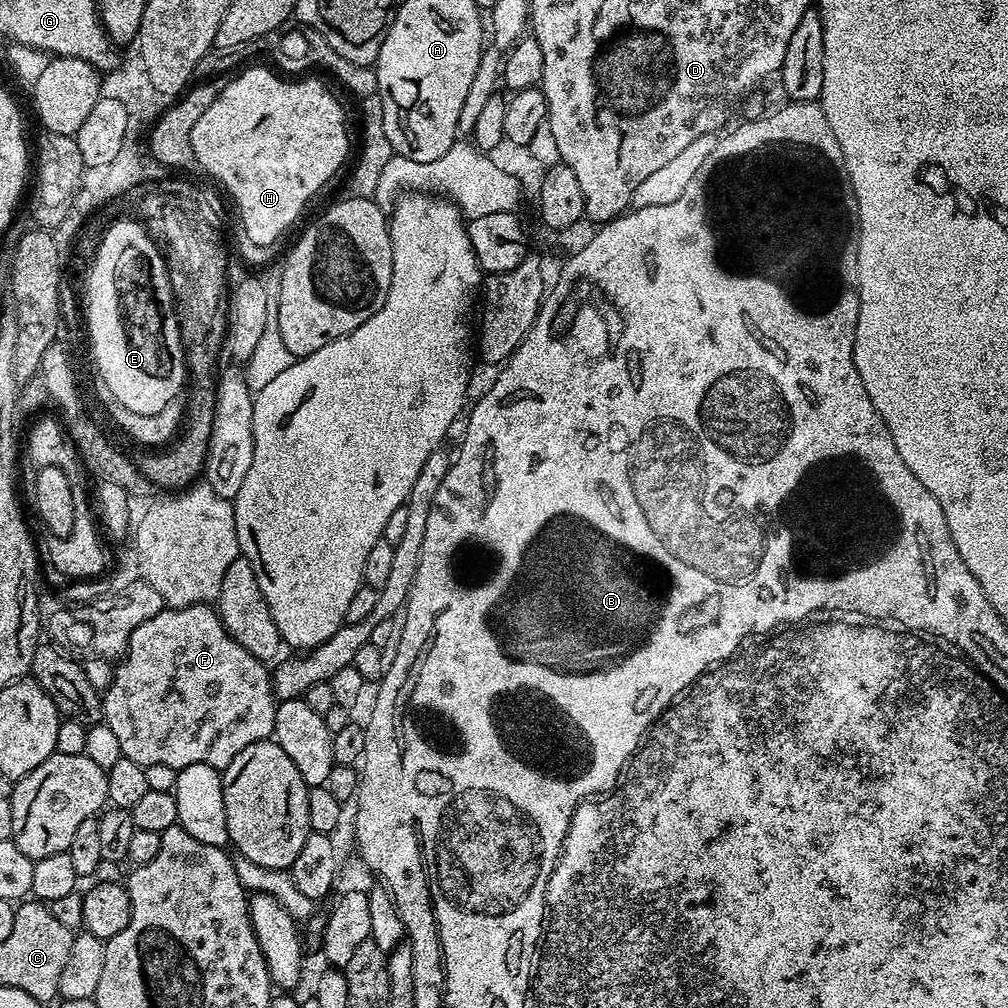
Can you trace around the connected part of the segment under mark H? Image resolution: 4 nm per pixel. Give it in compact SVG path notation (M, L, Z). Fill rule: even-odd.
M247 68L237 71L231 77L233 80L228 85L225 83L221 87L218 98L214 98L214 103L202 113L202 118L198 118L198 123L194 126L194 134L190 134L190 142L194 146L194 158L197 165L201 169L204 167L232 195L231 203L233 205L243 206L246 230L252 231L253 238L271 238L271 236L276 236L278 230L287 233L290 228L288 224L294 223L303 214L308 199L343 166L344 159L348 156L348 128L344 125L343 106L332 97L331 90L323 88L318 81L298 80L302 78L286 78L290 80L283 80L282 77L275 76L268 68Z

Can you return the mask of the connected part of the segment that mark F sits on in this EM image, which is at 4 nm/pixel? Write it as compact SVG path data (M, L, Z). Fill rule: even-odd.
M191 604L185 608L165 607L164 611L154 614L154 618L142 622L142 626L138 626L138 630L134 630L134 634L130 634L128 651L124 653L116 666L116 673L113 674L108 689L103 689L102 692L102 720L118 738L121 756L130 758L130 762L138 762L149 770L155 770L155 768L179 770L186 766L193 766L194 763L206 763L207 766L222 770L226 766L230 766L230 762L234 762L234 758L238 754L242 754L242 750L246 750L246 746L250 746L254 742L262 742L272 736L278 701L276 693L272 691L272 672L269 665L263 660L254 658L254 654L250 654L250 650L246 650L242 646L238 646L238 642L234 642L234 638L226 630L224 623L220 621L219 611L215 607L208 604Z

